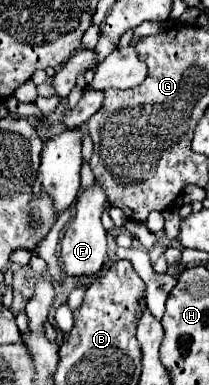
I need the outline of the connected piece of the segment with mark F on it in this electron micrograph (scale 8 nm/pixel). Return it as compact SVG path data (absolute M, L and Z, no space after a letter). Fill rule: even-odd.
M96 184L90 190L84 190L78 198L76 212L72 220L64 228L64 238L60 242L62 250L62 270L66 276L94 276L108 266L108 252L106 252L106 230L100 222L102 210L106 206L106 194Z

